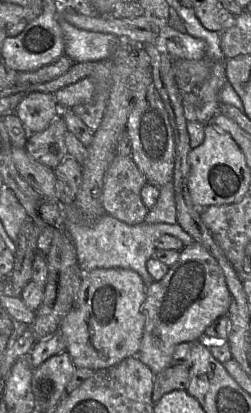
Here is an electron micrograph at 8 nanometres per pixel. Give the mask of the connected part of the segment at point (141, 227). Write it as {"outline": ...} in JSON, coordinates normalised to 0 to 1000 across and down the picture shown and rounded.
{"outline":[[[295,496],[255,504],[255,540],[247,554],[287,579],[307,615],[315,646],[331,661],[375,651],[498,649],[542,656],[582,692],[614,678],[586,656],[586,632],[610,620],[618,584],[649,567],[673,567],[717,579],[733,596],[761,593],[777,581],[717,547],[693,540],[582,540],[578,535],[518,545],[434,518],[414,516],[367,542],[327,538],[327,523]]]}

